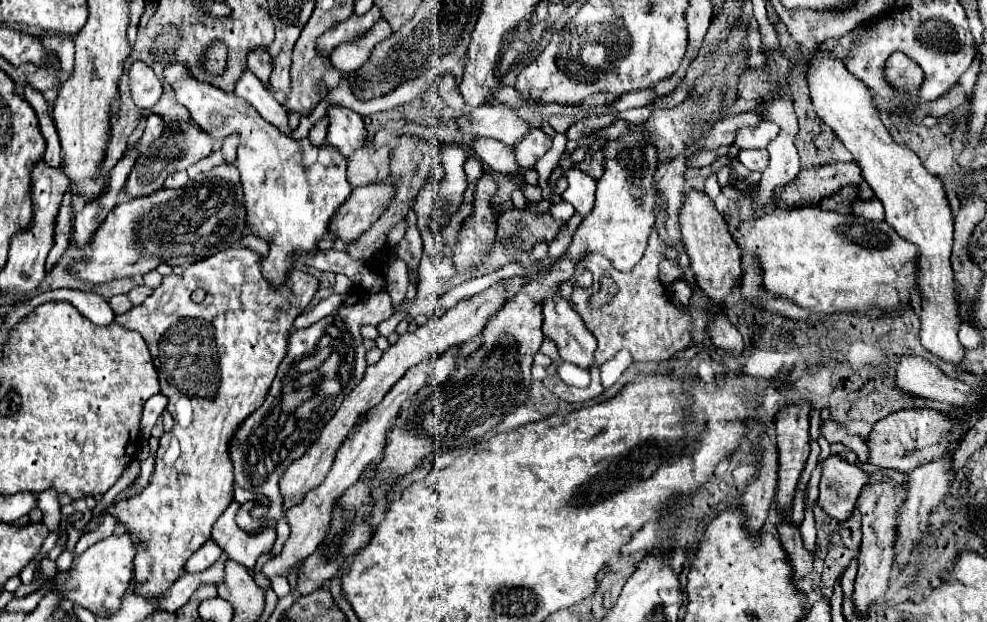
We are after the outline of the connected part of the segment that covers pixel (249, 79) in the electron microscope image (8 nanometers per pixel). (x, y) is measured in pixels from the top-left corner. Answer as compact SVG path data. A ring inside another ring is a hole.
M249 69L237 81L235 95L245 99L265 121L275 125L281 133L291 135L287 109L275 101L275 97L261 85L261 81Z

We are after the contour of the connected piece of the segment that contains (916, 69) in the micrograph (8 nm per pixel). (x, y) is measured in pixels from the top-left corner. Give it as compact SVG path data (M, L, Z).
M895 51L885 63L885 79L895 91L917 97L923 83L923 71L913 59L903 55L901 51Z

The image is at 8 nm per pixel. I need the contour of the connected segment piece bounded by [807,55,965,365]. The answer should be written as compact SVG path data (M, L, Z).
M819 55L807 69L807 81L811 87L813 107L817 115L835 131L843 145L853 153L853 161L859 163L863 179L871 185L877 199L885 207L885 221L909 243L915 243L919 251L919 291L923 297L921 311L921 343L927 351L939 355L945 361L959 365L965 355L965 347L957 339L961 325L959 309L955 303L955 281L951 269L951 247L954 242L954 219L943 189L941 177L929 173L919 157L897 145L877 111L877 103L867 85L847 71L847 67L833 55Z

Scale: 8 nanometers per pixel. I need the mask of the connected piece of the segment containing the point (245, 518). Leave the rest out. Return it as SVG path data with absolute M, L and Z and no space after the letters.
M257 499L245 503L245 505L239 509L239 513L237 513L237 525L239 525L245 533L249 533L249 535L257 535L257 533L261 533L263 527L271 527L271 525L277 523L275 519L265 519L265 521L261 521L261 519L251 517L251 509L255 509L255 505L257 505Z

